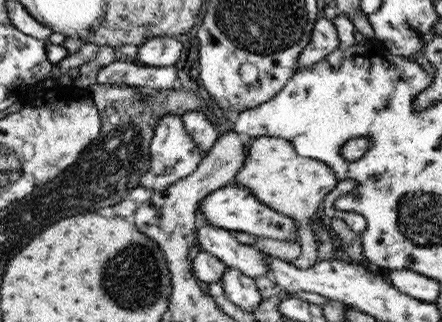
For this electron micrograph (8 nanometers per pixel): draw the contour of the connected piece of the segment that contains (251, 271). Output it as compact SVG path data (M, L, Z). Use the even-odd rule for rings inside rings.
M204 223L197 228L197 243L202 251L215 256L230 268L237 268L252 279L261 275L269 276L270 260L255 246L243 244L227 229Z

